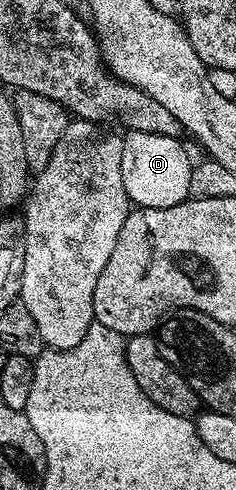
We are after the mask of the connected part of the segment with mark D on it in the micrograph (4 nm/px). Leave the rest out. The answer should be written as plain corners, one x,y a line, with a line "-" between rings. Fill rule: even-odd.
129,130
122,141
122,184
126,184
129,203
137,207
170,208
189,198
190,172
194,162
188,159
188,150
180,138

